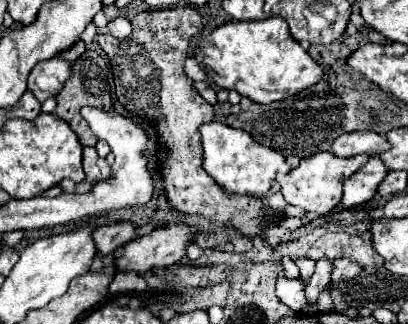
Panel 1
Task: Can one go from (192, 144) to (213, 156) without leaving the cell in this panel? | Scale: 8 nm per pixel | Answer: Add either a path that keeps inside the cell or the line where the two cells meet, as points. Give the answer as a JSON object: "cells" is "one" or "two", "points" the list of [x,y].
{"cells":"two","points":[[217,119],[199,128],[204,150],[204,169],[226,191],[233,194],[259,197],[266,201]]}

